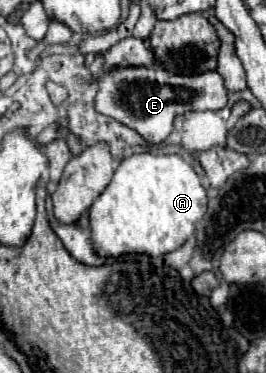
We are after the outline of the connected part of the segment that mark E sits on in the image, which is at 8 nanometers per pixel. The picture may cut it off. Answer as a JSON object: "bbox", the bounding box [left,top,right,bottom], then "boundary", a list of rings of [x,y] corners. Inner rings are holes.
{"bbox":[96,68,228,144],"boundary":[[[116,68],[98,80],[100,90],[96,94],[96,110],[116,118],[118,122],[134,128],[150,144],[160,144],[172,132],[172,122],[178,114],[188,110],[220,110],[228,102],[228,90],[224,78],[218,72],[204,72],[198,76],[176,76],[162,68]]]}

